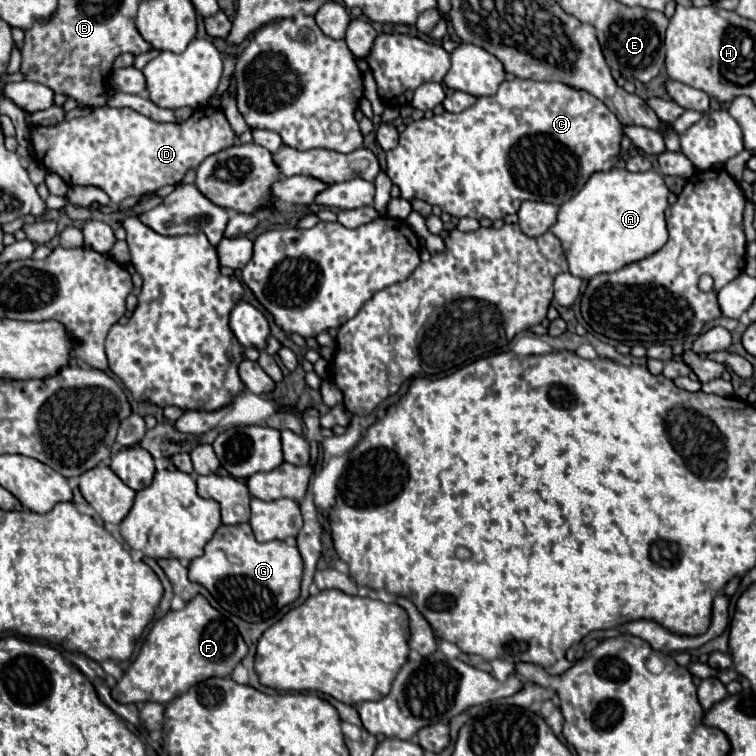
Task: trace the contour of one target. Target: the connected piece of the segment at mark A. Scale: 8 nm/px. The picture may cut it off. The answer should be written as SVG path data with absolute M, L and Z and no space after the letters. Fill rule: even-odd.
M614 168L610 172L592 174L586 186L560 206L558 220L550 228L550 232L556 234L558 240L562 242L566 260L570 264L570 274L582 280L590 280L596 274L616 272L626 264L638 262L658 252L668 240L668 230L664 220L664 212L668 208L668 194L670 190L666 188L664 178L656 170L634 174L634 172L628 172L626 168Z

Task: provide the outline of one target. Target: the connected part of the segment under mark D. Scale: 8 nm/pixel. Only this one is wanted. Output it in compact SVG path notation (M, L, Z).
M206 106L196 110L182 124L162 124L148 116L138 114L132 108L96 108L90 116L72 118L56 126L34 126L30 114L26 112L26 124L30 128L34 158L48 170L58 174L68 186L96 186L104 190L114 204L128 196L140 196L156 192L168 184L176 184L184 178L188 168L196 168L204 158L232 146L236 136L222 110Z

